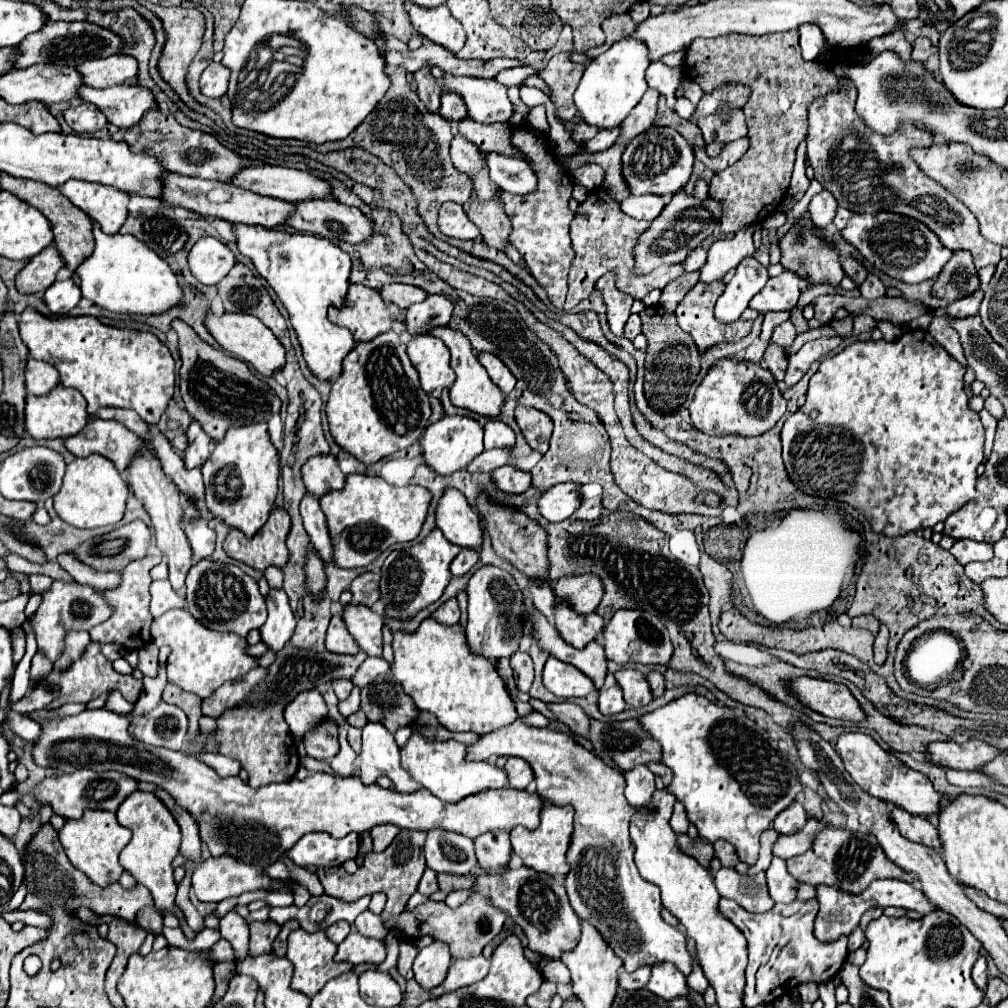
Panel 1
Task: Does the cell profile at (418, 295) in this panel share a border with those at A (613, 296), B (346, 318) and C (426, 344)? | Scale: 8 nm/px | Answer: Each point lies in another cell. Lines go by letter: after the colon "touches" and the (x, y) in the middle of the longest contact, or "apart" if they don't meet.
A: apart
B: touches (390, 302)
C: apart

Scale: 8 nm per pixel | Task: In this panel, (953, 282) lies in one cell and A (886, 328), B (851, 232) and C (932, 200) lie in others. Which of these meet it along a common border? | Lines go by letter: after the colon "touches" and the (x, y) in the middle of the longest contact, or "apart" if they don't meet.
A: apart
B: touches (944, 264)
C: touches (971, 256)

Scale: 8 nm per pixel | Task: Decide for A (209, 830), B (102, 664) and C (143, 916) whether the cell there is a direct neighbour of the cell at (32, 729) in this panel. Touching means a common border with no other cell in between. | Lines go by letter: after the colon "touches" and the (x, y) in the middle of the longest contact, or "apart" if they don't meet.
A: touches (42, 729)
B: touches (17, 712)
C: apart

